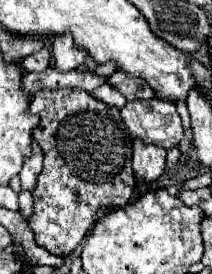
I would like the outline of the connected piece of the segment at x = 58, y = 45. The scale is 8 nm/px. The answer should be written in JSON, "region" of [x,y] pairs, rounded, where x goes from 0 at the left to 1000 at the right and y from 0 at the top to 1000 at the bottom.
{"region":[[[321,120],[264,128],[264,142],[245,157],[245,193],[255,193],[264,252],[283,252],[283,259],[368,252],[387,237],[396,208],[415,201],[387,172],[358,172],[358,150]]]}

